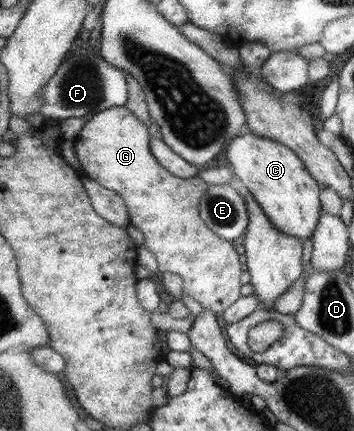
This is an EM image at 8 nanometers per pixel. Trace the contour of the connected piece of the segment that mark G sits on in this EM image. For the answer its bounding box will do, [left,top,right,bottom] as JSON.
[73,105,244,314]

